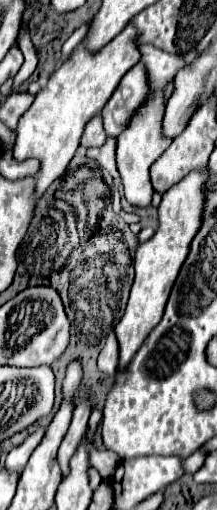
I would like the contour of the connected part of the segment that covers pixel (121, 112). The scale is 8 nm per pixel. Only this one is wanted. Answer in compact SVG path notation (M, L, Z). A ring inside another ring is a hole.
M139 62L123 76L117 90L103 108L107 136L117 138L117 134L121 134L121 130L129 124L129 118L133 118L133 110L145 102L145 94L149 94L149 78L145 78L145 66Z

